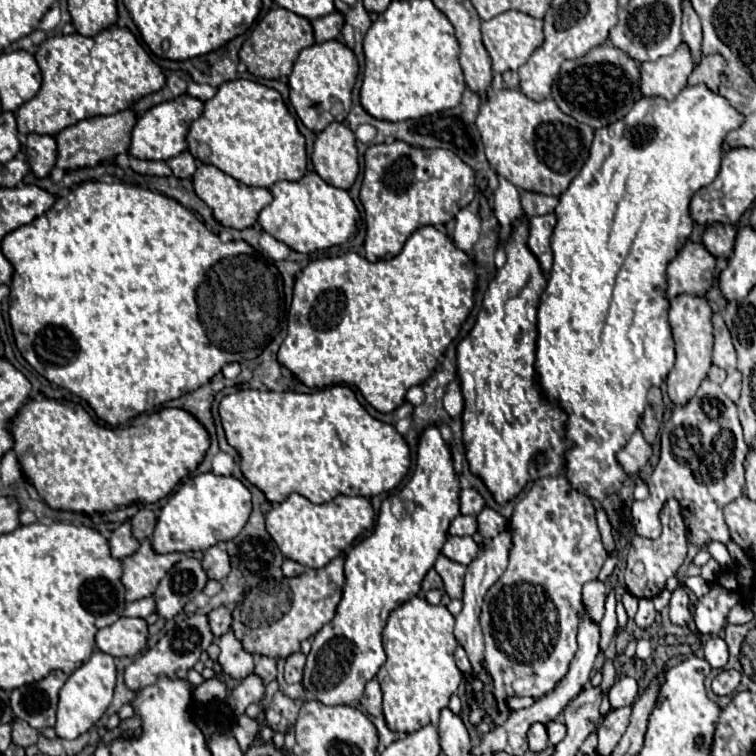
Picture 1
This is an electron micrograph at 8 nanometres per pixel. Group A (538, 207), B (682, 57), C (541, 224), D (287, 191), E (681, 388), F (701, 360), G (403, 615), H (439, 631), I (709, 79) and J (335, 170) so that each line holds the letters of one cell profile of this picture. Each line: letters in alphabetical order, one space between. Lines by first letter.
A
B
C
D
E F
G H
I
J

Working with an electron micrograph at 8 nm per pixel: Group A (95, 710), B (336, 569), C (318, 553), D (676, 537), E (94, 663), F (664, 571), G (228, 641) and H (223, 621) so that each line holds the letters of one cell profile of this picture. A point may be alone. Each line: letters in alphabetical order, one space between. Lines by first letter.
A E
B
C
D F
G
H

